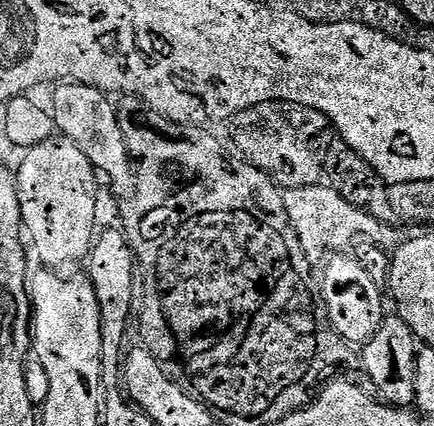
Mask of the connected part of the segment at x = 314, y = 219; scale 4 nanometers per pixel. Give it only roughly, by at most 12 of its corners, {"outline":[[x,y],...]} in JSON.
{"outline":[[329,187],[283,192],[310,257],[357,240],[385,249],[393,232]]}

